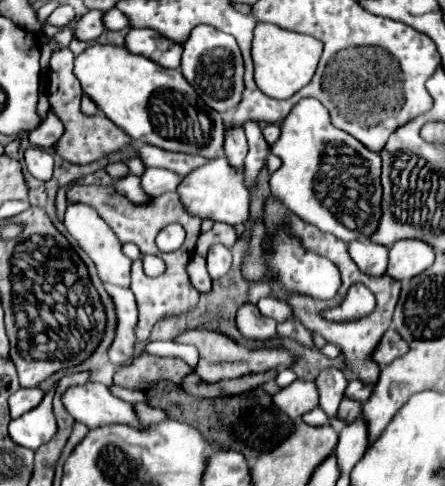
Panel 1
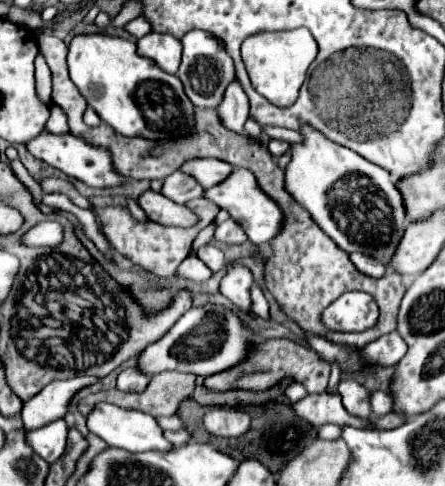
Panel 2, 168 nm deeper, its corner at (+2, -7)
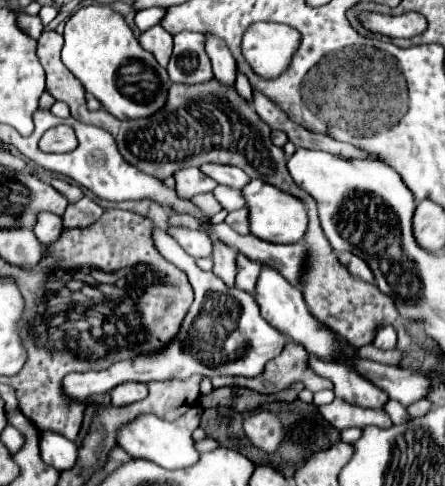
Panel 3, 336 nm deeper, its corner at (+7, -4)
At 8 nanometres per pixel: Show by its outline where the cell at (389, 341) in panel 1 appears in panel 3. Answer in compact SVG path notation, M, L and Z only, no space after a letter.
M385 325L377 331L377 347L379 349L393 349L397 345L397 331L393 325Z

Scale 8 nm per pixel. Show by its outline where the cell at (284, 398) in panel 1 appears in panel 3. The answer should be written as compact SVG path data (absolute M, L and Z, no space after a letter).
M335 399L333 403L319 407L319 411L337 429L347 429L347 427L359 427L359 429L363 429L367 425L375 425L375 427L387 429L387 427L393 425L389 421L387 413L365 409L365 407L347 403L343 399Z

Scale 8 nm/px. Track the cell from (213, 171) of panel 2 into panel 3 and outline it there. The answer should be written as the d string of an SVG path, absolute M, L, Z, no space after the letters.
M205 163L201 169L203 169L205 175L215 179L219 185L227 185L227 187L233 187L233 189L243 189L251 181L251 177L245 171L241 171L241 169L233 167L233 165Z

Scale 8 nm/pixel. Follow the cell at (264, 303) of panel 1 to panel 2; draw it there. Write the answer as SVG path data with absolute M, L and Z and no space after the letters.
M253 286L252 312L254 312L256 316L260 316L260 318L264 318L264 320L268 320L268 316L270 316L269 310L270 310L269 304L263 294L263 291L260 288L258 288L258 286Z

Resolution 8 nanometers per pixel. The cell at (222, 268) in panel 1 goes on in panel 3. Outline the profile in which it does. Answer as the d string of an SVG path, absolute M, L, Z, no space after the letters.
M169 227L167 233L191 255L191 257L209 257L213 251L213 241L207 233L187 227Z

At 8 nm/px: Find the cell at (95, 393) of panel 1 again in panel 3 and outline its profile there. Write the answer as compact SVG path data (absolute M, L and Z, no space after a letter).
M191 407L183 417L175 421L163 421L155 415L139 415L135 421L119 429L119 435L117 435L119 445L135 459L153 461L155 465L161 465L163 469L185 469L189 465L195 465L199 459L199 451L191 435L199 427L201 413L203 413L201 407Z

